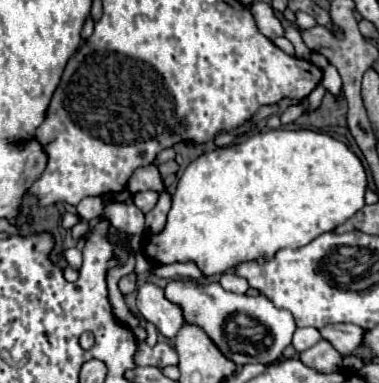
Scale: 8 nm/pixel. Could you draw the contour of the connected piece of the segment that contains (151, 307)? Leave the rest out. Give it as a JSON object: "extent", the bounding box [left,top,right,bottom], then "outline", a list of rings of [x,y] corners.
{"extent":[137,282,183,338],"outline":[[[147,282],[139,286],[137,308],[141,318],[155,324],[165,338],[175,338],[175,332],[183,326],[183,314],[163,296],[163,290],[155,284]]]}

